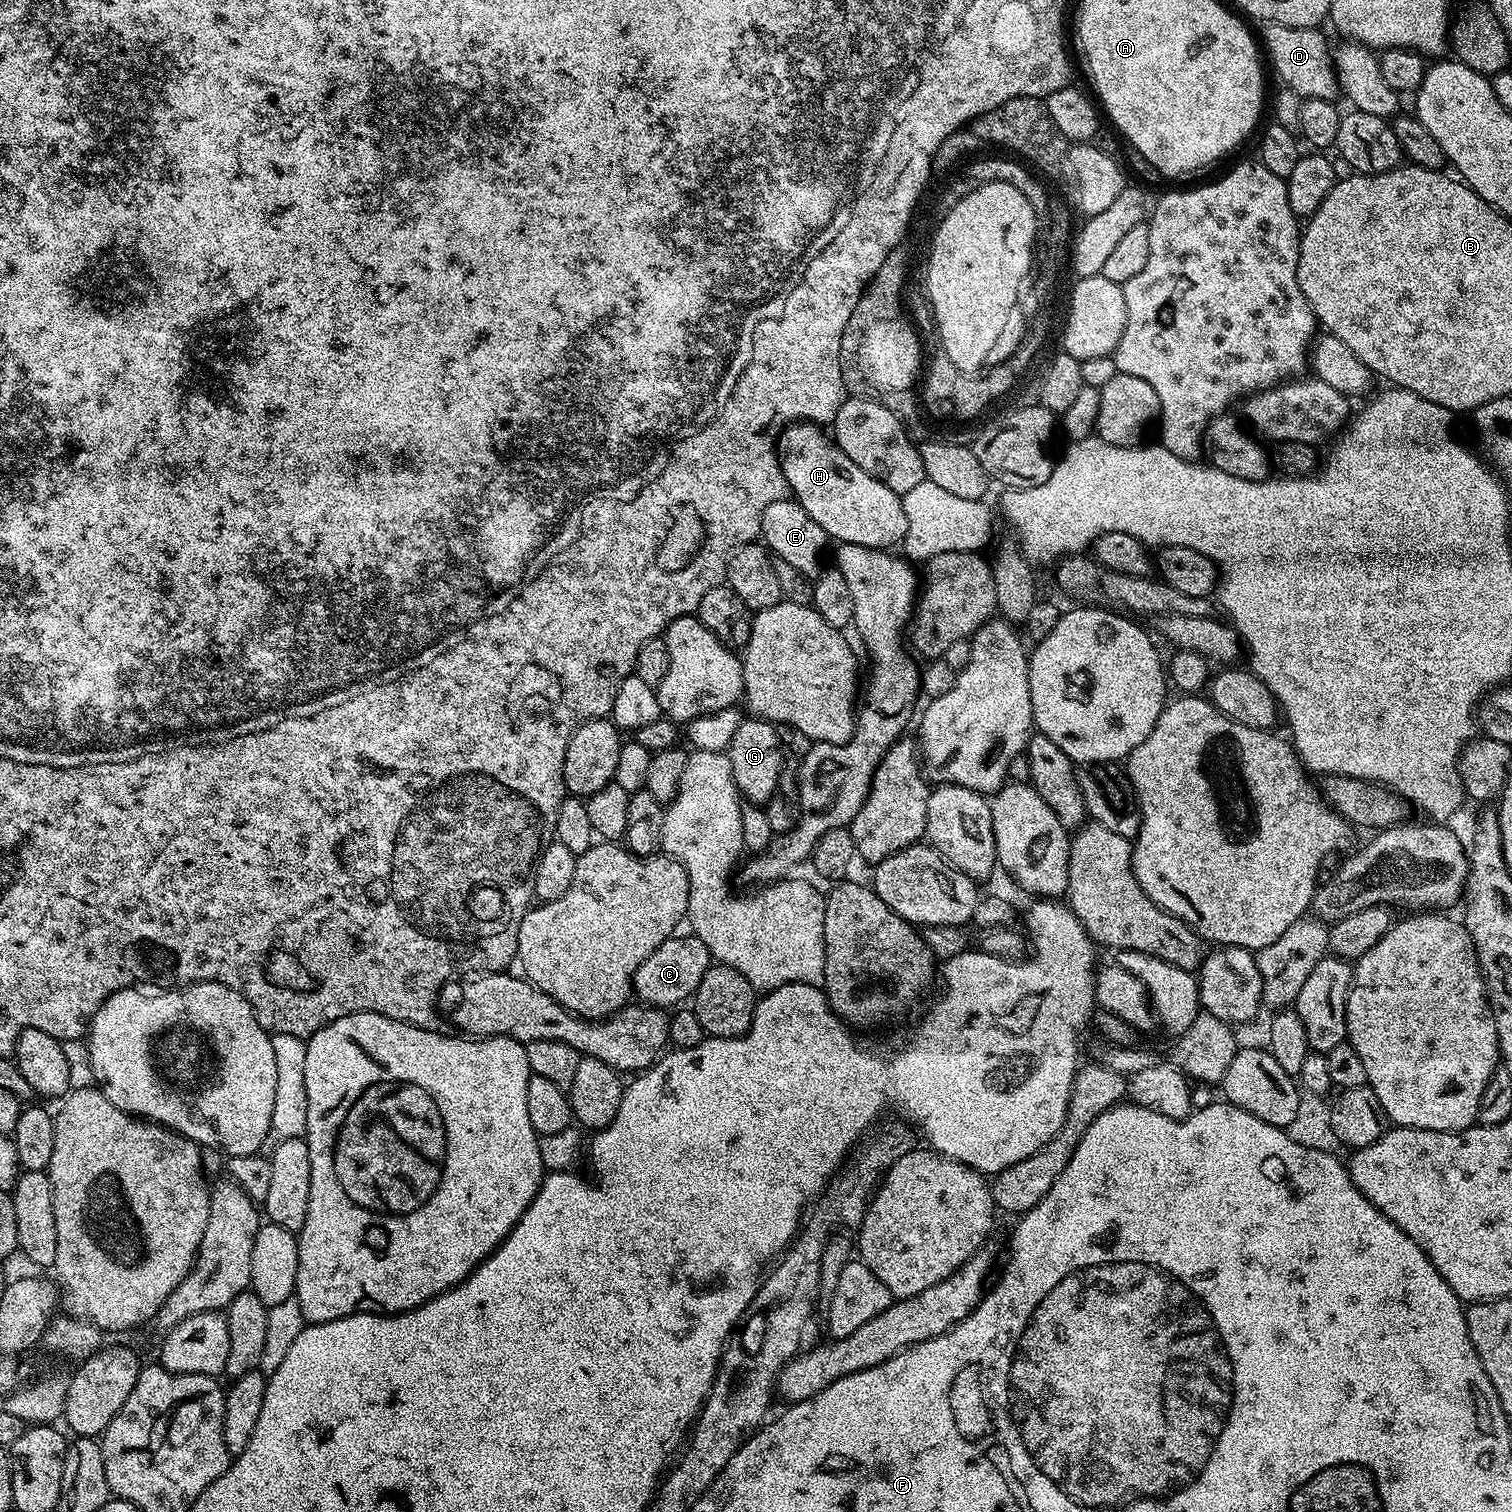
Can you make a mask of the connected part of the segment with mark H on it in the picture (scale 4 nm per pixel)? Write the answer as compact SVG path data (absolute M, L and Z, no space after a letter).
M789 424L778 437L778 452L791 495L833 541L881 550L903 541L907 522L901 497L866 470L854 466L821 425Z

